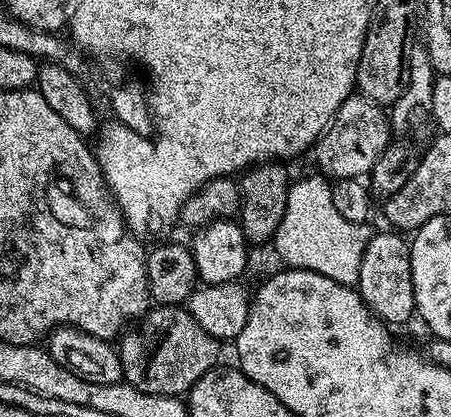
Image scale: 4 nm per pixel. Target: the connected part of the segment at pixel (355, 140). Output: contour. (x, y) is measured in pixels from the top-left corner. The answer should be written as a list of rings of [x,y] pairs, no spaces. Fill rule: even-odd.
[[[352,95],[340,103],[330,125],[313,146],[312,154],[327,178],[365,178],[380,155],[392,143],[392,130],[387,110],[381,104],[361,95]]]

